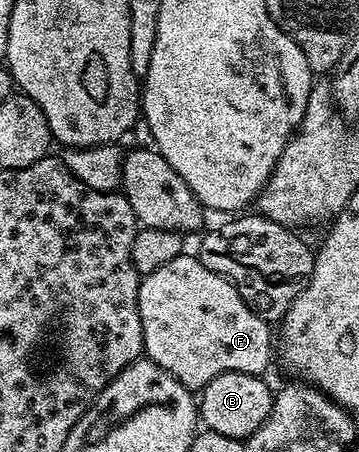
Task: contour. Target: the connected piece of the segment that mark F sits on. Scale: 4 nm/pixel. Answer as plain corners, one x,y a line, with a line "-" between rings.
193,253
176,255
168,264
149,271
138,284
138,307
144,340
145,357
155,362
164,372
170,373
191,392
216,380
224,372
244,372
265,375
270,366
271,323
261,318
240,296
240,292
226,278
204,268

